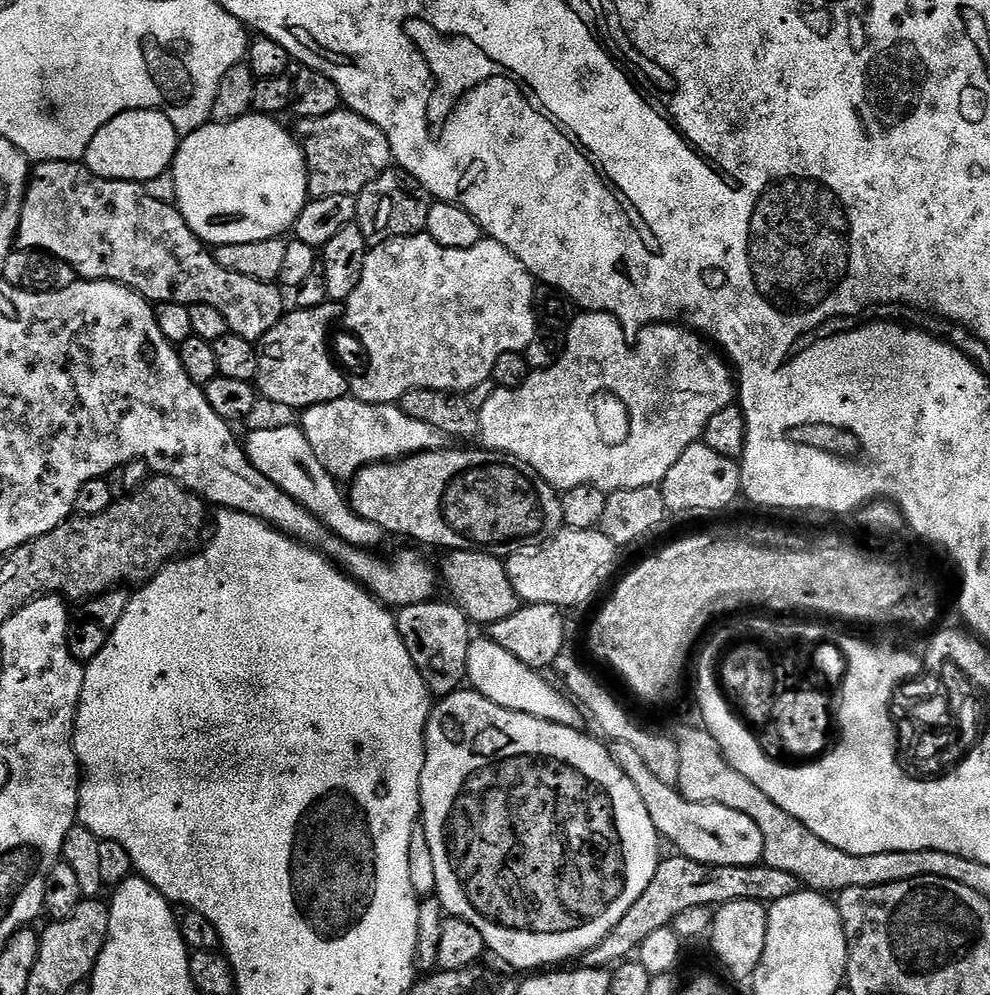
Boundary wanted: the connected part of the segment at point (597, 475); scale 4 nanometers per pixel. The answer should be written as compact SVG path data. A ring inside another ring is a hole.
M581 311L572 319L572 323L563 333L564 349L562 347L559 349L556 359L552 361L549 368L533 371L526 378L526 382L522 382L522 386L517 388L497 388L496 392L487 399L486 404L480 408L479 443L484 443L481 445L489 452L505 452L508 456L526 462L526 466L538 470L541 478L557 490L593 484L610 493L620 488L659 486L666 478L666 470L670 470L670 466L674 466L674 462L682 458L682 454L690 445L697 443L703 437L706 422L710 422L710 418L714 418L718 410L733 403L738 388L734 383L733 369L727 359L711 343L705 342L687 326L681 326L676 322L650 324L635 333L636 341L632 345L628 345L628 340L624 335L626 335L624 325L608 312Z

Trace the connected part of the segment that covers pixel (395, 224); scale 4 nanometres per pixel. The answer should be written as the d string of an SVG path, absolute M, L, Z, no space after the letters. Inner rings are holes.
M389 166L373 184L368 184L356 197L354 223L362 230L370 246L393 240L395 236L418 236L424 232L426 218L434 197L414 178L399 166Z

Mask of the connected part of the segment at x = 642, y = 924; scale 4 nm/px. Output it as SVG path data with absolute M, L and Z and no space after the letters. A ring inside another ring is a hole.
M679 854L671 855L665 855L661 859L654 878L650 878L650 886L646 886L646 890L642 890L642 898L638 898L638 902L634 902L634 906L630 906L630 910L626 910L626 914L622 914L622 922L618 922L618 926L614 926L614 930L610 930L610 934L606 934L606 938L602 938L602 942L598 942L598 946L594 946L589 952L584 953L583 967L611 969L629 959L639 949L640 944L646 942L646 938L650 938L650 934L654 934L654 930L669 927L682 910L694 907L712 908L739 900L757 900L760 904L770 906L774 902L780 902L782 898L790 898L790 894L799 892L802 888L797 876L786 874L786 870L774 870L774 866L763 862L751 866L714 866L713 864L694 862Z

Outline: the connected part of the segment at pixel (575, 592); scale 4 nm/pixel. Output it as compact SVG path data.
M564 528L547 542L526 544L509 551L506 567L510 582L524 604L553 604L569 610L575 604L586 603L611 578L616 568L616 552L618 545L595 528Z

